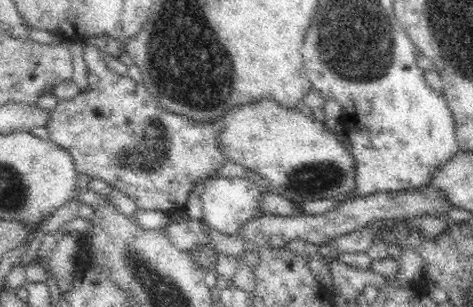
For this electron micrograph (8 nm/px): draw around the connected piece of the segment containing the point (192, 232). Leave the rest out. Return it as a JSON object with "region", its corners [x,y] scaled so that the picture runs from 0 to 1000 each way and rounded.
{"region":[[[397,717],[381,726],[353,726],[345,743],[349,759],[345,769],[353,775],[353,788],[378,814],[378,821],[404,818],[416,798],[438,798],[442,782],[433,769],[433,723],[427,717]]]}

